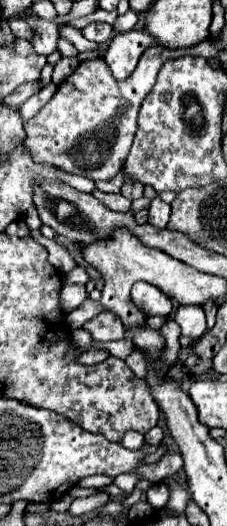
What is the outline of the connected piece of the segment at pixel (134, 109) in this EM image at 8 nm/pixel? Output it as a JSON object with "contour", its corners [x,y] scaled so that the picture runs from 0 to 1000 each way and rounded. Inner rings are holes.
{"contour":[[[652,89],[581,146],[564,154],[511,154],[458,120],[458,112],[388,112],[264,158],[247,181],[115,230],[115,276],[167,306],[211,306],[300,329],[396,337],[405,344],[476,344],[529,329],[590,253],[626,188],[661,177],[705,127],[740,112],[819,105],[819,97],[740,97],[705,89]]]}

